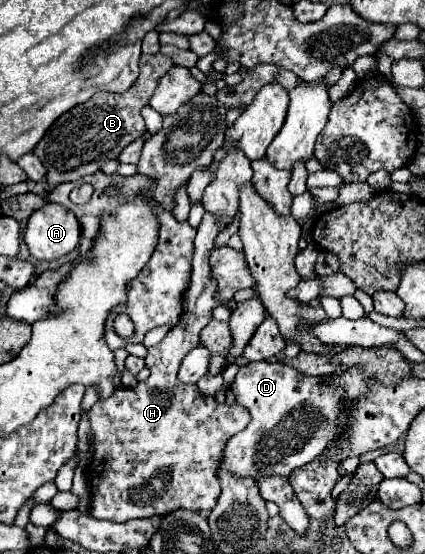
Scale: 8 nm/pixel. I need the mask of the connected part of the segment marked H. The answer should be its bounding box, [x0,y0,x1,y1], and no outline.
[89,214,249,522]

